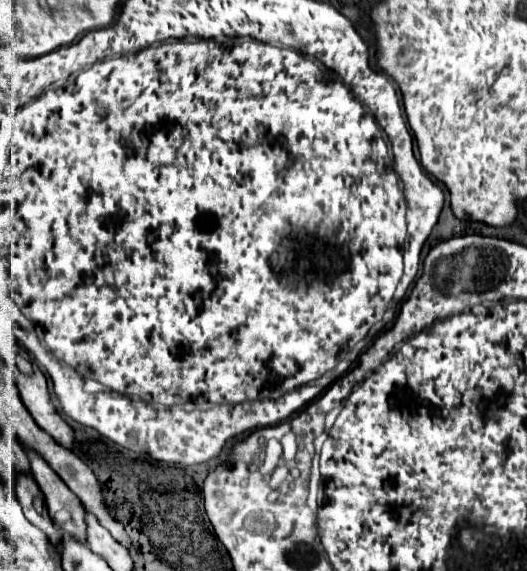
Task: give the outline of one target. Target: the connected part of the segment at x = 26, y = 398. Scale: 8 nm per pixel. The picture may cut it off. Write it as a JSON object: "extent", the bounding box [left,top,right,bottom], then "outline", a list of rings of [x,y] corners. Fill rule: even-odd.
{"extent":[14,365,72,447],"outline":[[[32,365],[30,373],[22,373],[18,367],[14,369],[16,375],[16,385],[22,397],[22,403],[34,417],[34,421],[50,433],[60,445],[72,447],[72,429],[70,425],[56,413],[54,405],[50,403],[50,393],[48,393],[48,383],[38,365]]]}

